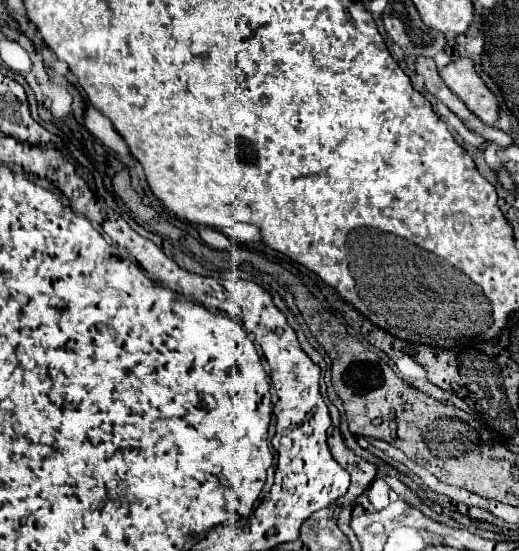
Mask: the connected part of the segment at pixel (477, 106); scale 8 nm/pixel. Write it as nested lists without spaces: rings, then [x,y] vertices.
[[[455,59],[447,67],[439,69],[445,85],[487,125],[495,125],[499,119],[499,105],[491,89],[475,71],[471,59]]]

